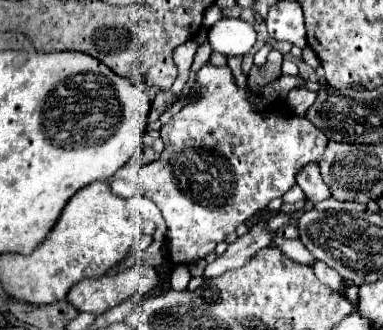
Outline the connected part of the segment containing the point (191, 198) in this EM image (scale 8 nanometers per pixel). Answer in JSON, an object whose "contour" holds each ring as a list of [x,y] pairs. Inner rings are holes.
{"contour":[[[204,64],[196,76],[202,88],[202,98],[186,104],[178,114],[162,126],[160,134],[164,140],[164,152],[158,160],[138,170],[138,190],[150,198],[162,212],[166,222],[166,244],[174,264],[192,264],[204,260],[214,252],[216,244],[222,242],[238,224],[264,210],[270,200],[284,196],[294,184],[296,172],[308,164],[318,162],[328,138],[302,116],[286,112],[284,104],[274,104],[268,114],[256,112],[246,100],[246,90],[238,88],[228,66],[216,68]]]}

